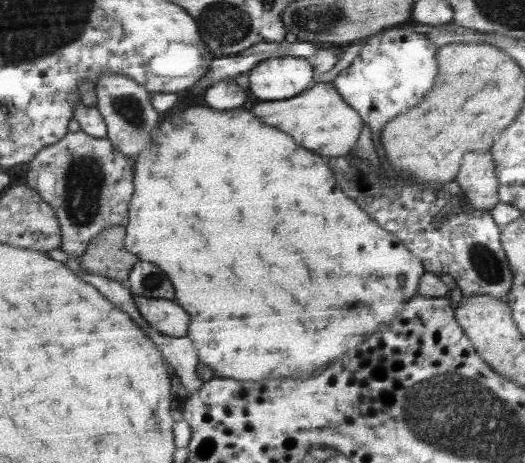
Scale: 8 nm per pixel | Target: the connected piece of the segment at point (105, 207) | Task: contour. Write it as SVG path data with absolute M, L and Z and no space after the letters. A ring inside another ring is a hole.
M82 130L69 132L57 144L42 149L28 164L26 180L56 211L63 236L61 250L68 255L82 257L98 233L128 223L132 169L125 155L118 153L105 137L92 137Z

